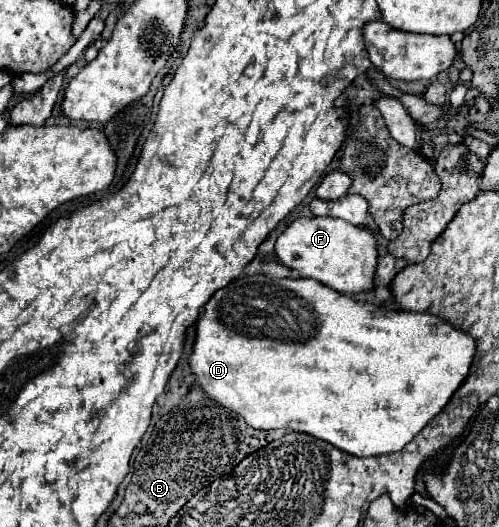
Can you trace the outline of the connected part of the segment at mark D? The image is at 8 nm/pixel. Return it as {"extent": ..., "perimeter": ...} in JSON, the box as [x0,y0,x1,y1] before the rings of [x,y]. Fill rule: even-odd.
{"extent":[189,277,475,455],"perimeter":[[[241,277],[217,291],[197,319],[197,339],[189,365],[201,389],[219,405],[239,413],[255,429],[291,429],[319,437],[355,455],[401,451],[465,381],[475,355],[475,339],[431,313],[387,311],[355,301],[313,279]]]}

